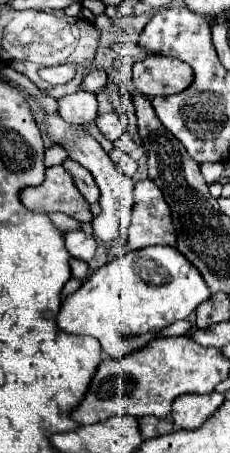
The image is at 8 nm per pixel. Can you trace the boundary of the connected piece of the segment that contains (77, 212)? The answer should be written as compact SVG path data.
M64 166L48 168L40 186L28 186L20 190L20 202L32 212L62 212L82 224L92 222L88 202L82 198Z

